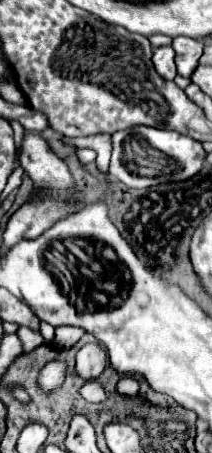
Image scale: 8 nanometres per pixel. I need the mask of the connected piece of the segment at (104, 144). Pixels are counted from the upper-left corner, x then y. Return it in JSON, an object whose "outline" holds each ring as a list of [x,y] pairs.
{"outline":[[[92,134],[92,136],[80,136],[76,138],[64,137],[67,144],[78,148],[92,148],[96,150],[98,158],[96,164],[102,172],[108,172],[108,162],[112,154],[112,136],[110,134]]]}

